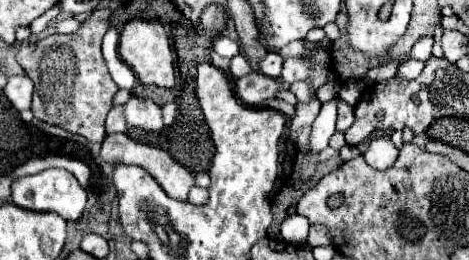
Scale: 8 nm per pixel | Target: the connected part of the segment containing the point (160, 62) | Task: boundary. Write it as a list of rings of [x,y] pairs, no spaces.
[[[134,18],[126,22],[120,34],[118,52],[120,52],[120,58],[134,70],[136,78],[142,84],[154,84],[160,88],[176,86],[176,70],[174,70],[174,56],[170,50],[170,40],[168,40],[166,28],[158,20]]]

